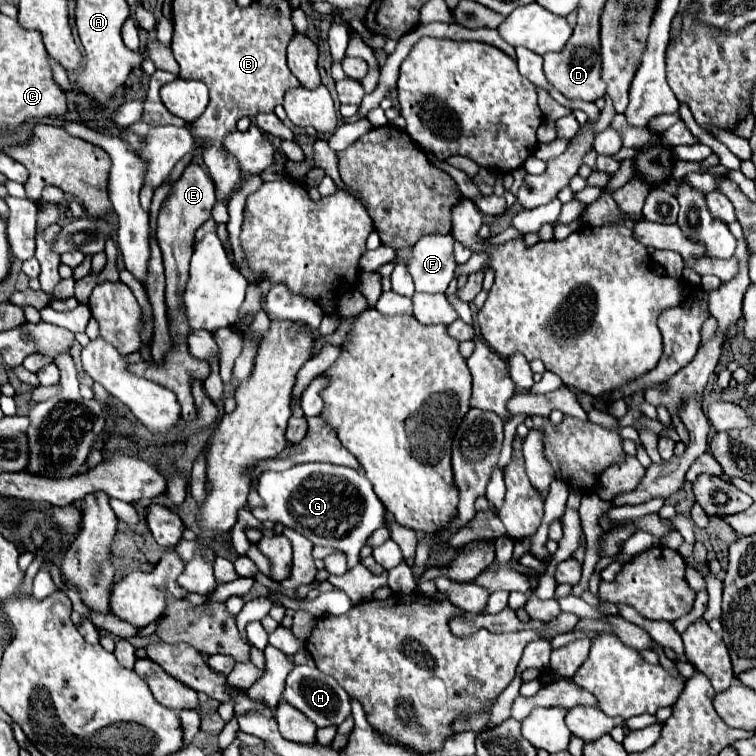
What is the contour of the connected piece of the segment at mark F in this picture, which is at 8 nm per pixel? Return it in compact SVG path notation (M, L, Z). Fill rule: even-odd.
M440 234L424 236L412 246L406 266L416 292L446 292L456 270L452 246L454 238Z

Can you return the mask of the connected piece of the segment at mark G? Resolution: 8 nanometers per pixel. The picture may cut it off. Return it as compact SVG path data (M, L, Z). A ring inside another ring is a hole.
M296 464L284 472L264 472L258 480L258 494L262 496L266 506L254 508L252 514L260 522L264 522L264 520L280 522L288 528L294 528L296 532L306 536L316 546L330 546L330 548L344 552L348 556L350 568L354 568L358 564L358 552L364 546L364 542L370 538L370 534L374 530L378 530L380 526L384 526L386 508L374 494L370 480L354 468L334 466L334 464Z

